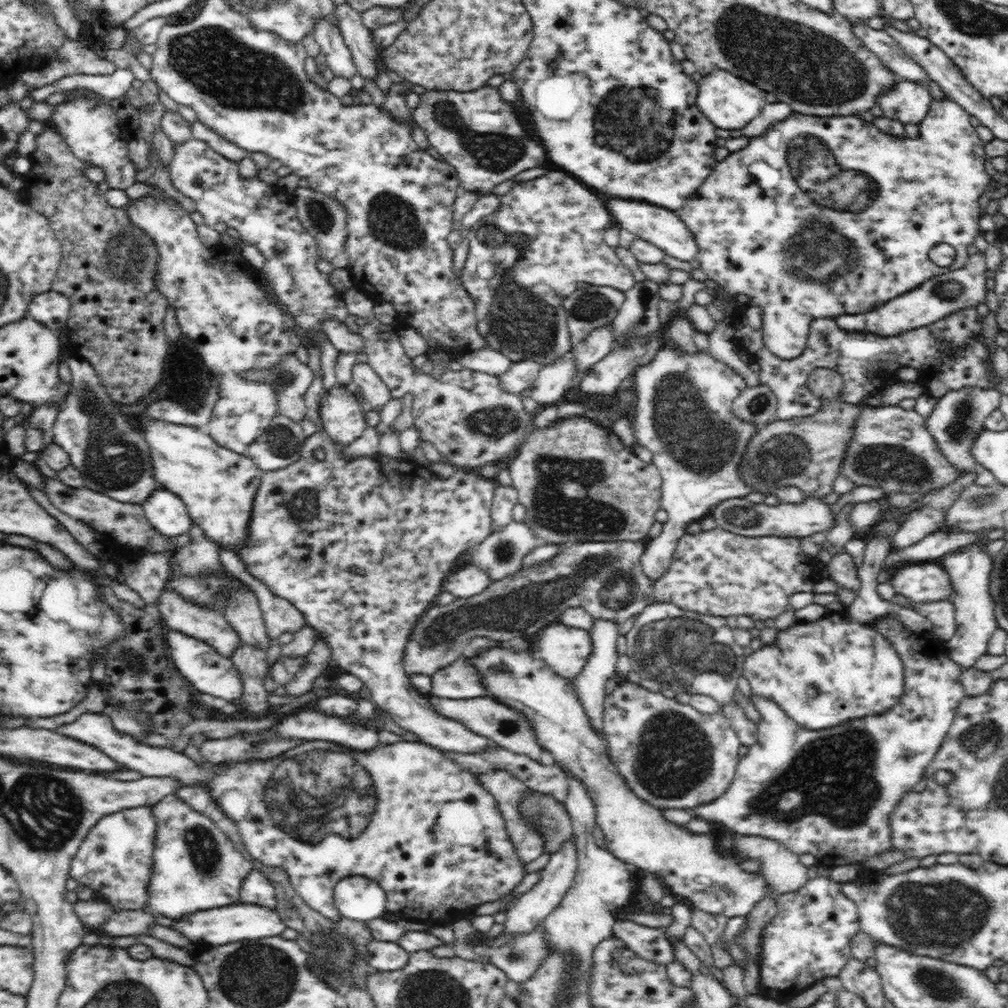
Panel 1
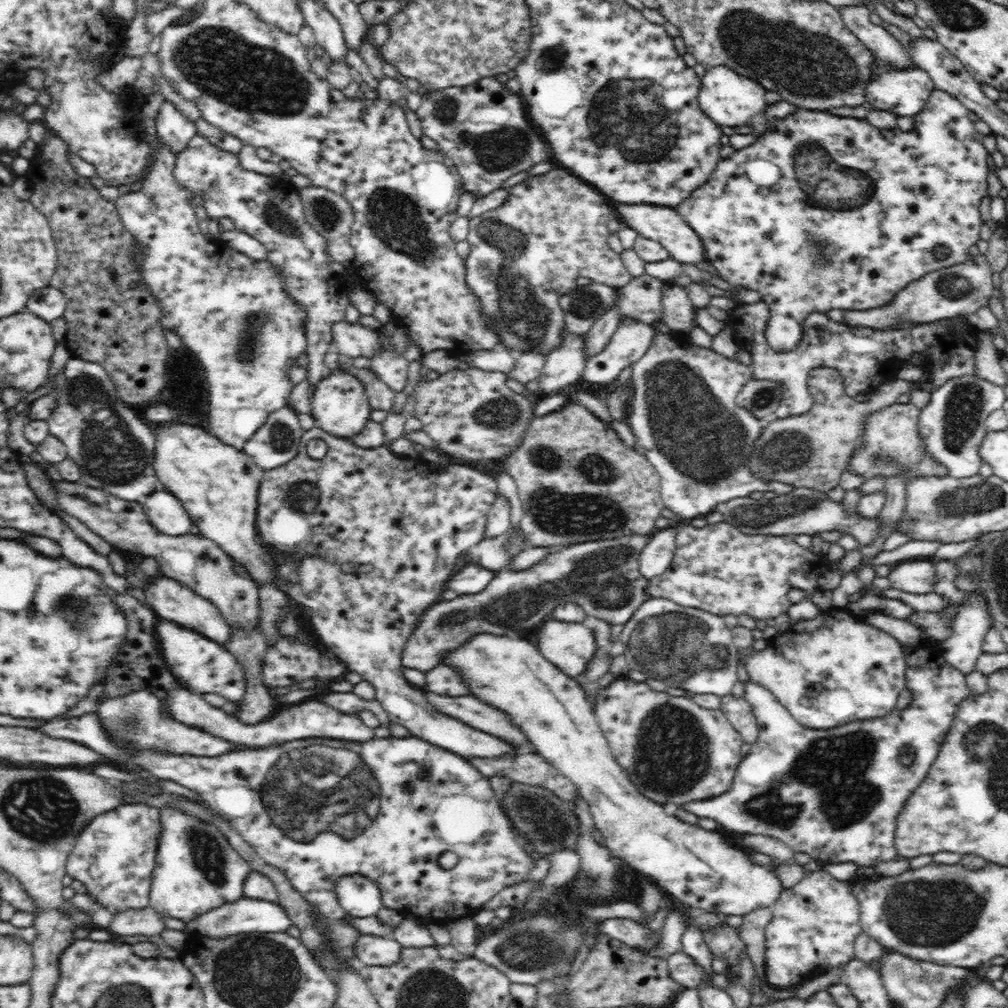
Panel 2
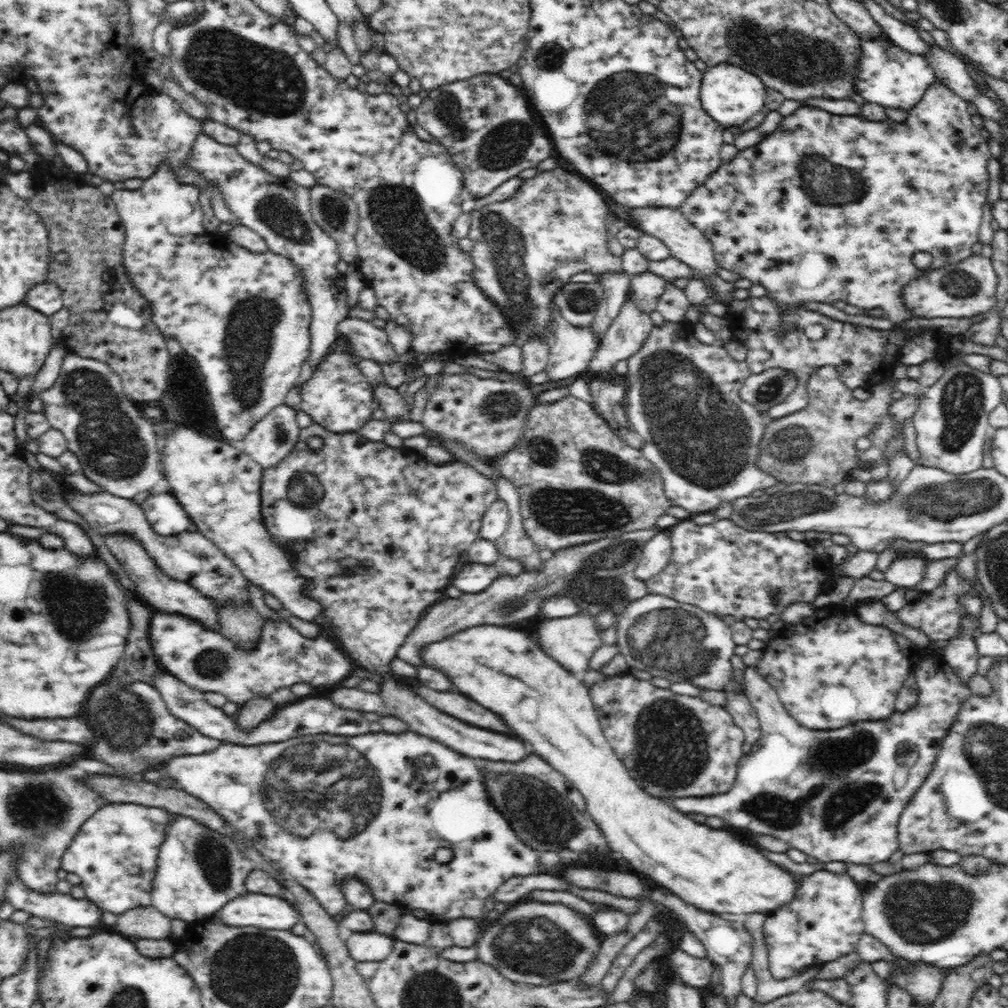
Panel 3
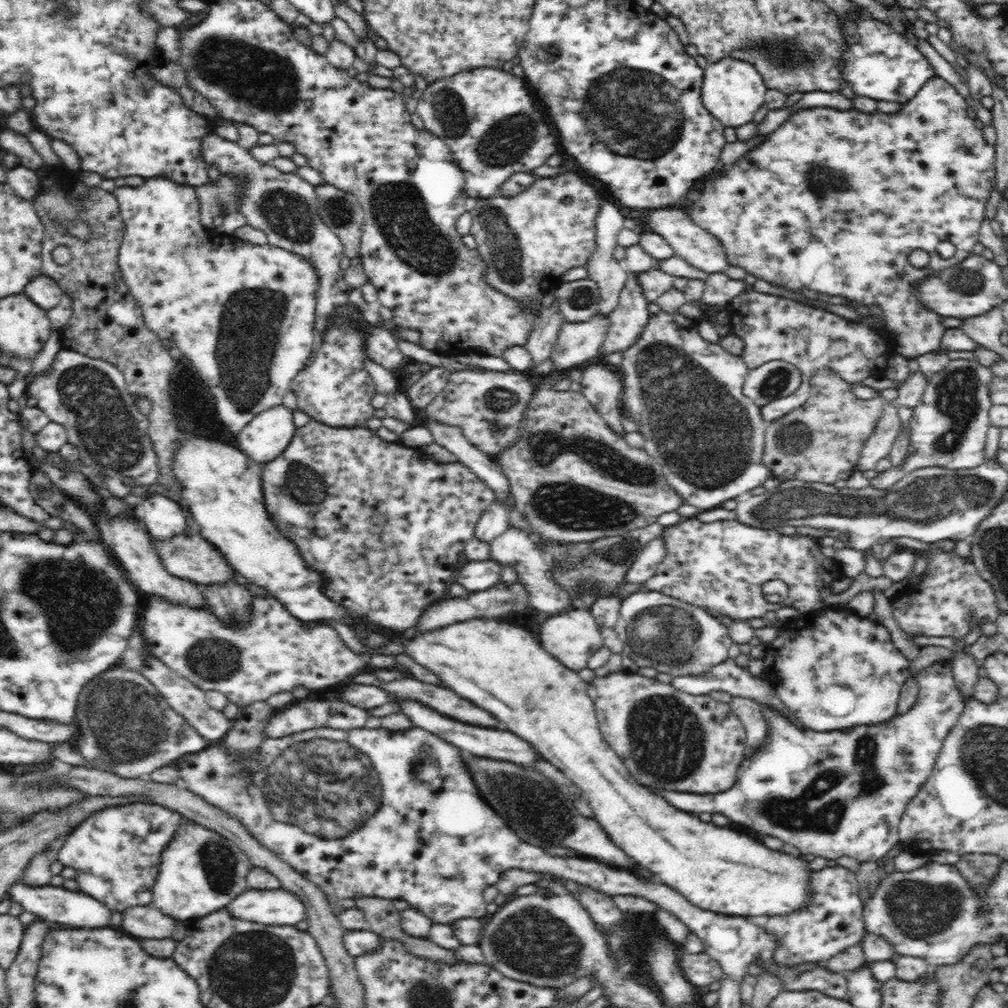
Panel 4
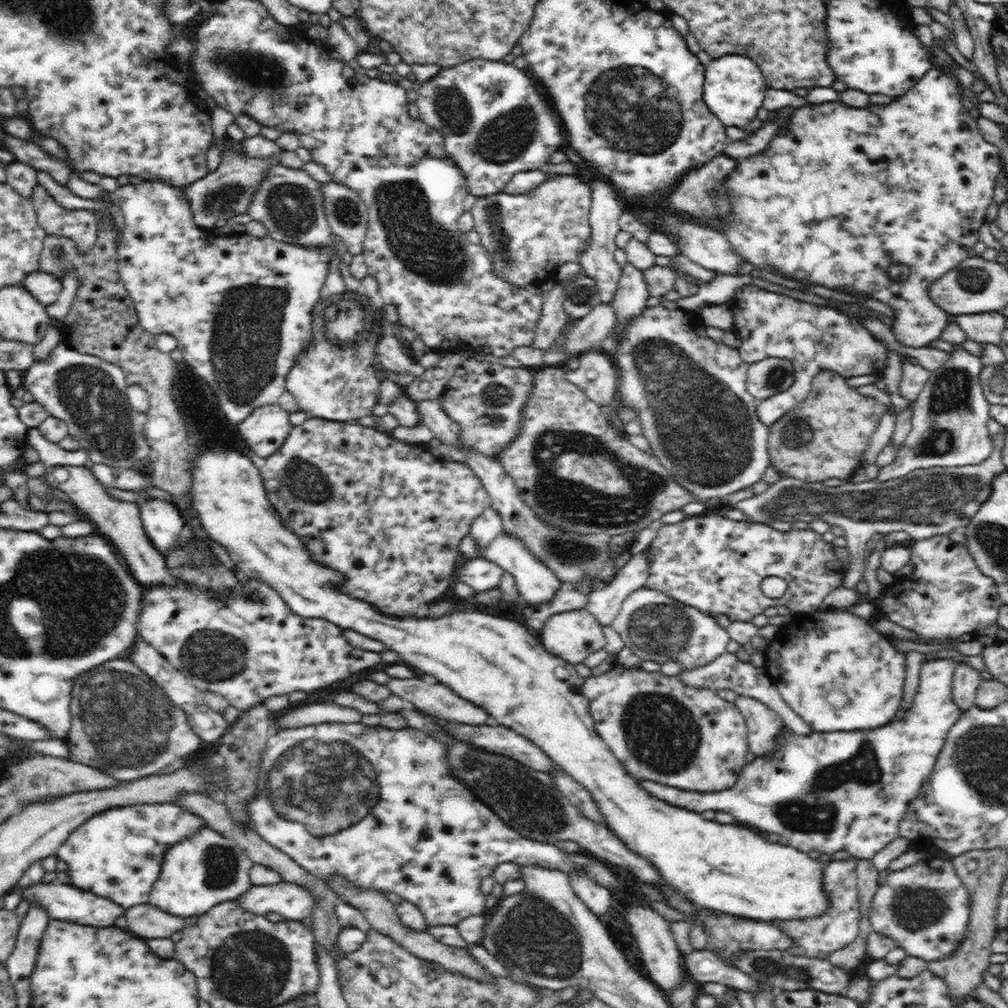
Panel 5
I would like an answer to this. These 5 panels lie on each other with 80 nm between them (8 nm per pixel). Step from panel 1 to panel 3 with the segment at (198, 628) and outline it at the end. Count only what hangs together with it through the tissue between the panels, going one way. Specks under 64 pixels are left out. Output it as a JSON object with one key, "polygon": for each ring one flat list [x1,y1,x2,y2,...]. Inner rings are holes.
{"polygon":[[106,534,105,542,112,555,118,559,126,574,136,586,138,597,145,598,146,602,152,605,156,611,182,615,202,623,201,625,208,630,220,631,216,604,200,591,196,591,190,584,174,581,171,577,164,574,156,565,156,562,154,562,154,559,144,551,142,544,138,543,134,537,130,537,129,534]]}

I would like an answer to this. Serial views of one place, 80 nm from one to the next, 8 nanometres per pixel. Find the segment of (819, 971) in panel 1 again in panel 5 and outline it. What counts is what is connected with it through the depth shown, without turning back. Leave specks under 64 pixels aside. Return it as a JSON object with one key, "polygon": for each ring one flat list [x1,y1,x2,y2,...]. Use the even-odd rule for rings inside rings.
{"polygon":[[852,856,848,860,826,862,823,889,829,900,829,905,822,914,805,919,777,920,772,922,791,938,793,943,790,948,787,948,787,952,796,956,807,956,808,958,824,960,832,952,843,949,856,940,861,917,860,908,858,907,858,891,856,890,857,860,858,858]]}

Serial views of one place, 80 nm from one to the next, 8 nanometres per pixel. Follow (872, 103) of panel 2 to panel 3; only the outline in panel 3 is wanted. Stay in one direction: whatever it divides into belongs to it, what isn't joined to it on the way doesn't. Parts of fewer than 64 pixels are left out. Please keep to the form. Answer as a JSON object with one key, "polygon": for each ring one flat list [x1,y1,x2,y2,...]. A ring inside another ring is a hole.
{"polygon":[[858,36,858,39,861,60,855,89,860,101,875,103,884,108,910,111,922,101,926,90,937,82,932,67,922,55,904,51,889,38,883,40]]}

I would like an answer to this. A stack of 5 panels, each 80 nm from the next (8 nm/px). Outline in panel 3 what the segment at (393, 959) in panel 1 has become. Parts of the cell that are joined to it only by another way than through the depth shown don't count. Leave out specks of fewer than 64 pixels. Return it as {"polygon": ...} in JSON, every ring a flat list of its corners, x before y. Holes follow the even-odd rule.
{"polygon":[[376,931,354,932,346,941,351,957,357,962,384,960,394,946,395,939]]}

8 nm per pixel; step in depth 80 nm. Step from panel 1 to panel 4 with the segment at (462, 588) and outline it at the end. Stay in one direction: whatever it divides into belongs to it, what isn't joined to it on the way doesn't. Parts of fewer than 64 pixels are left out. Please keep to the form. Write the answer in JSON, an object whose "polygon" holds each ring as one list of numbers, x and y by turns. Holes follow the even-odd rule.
{"polygon":[[463,561,456,571,455,581,468,593,489,590,501,581,502,566,496,561]]}

